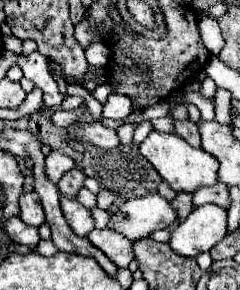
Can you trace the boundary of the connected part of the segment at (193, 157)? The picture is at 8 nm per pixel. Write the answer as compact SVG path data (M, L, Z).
M153 130L141 142L139 150L153 164L153 168L161 174L161 178L165 182L169 182L169 186L173 190L177 190L177 192L181 192L181 190L183 192L195 192L201 186L211 186L211 184L217 182L219 162L211 154L205 154L205 150L189 146L189 142L185 142L175 132L159 132L159 130Z

